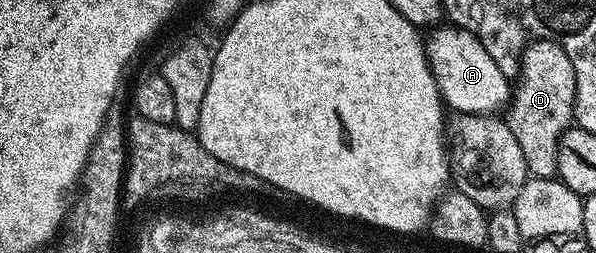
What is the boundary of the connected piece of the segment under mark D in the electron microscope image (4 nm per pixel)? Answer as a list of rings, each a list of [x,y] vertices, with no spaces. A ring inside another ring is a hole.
[[[533,39],[520,55],[520,71],[514,77],[514,87],[510,92],[510,103],[506,108],[506,119],[510,126],[510,134],[518,141],[522,149],[522,158],[526,158],[526,166],[533,177],[550,180],[557,175],[558,150],[560,138],[565,128],[573,123],[574,102],[576,101],[576,71],[559,42],[556,40]]]

